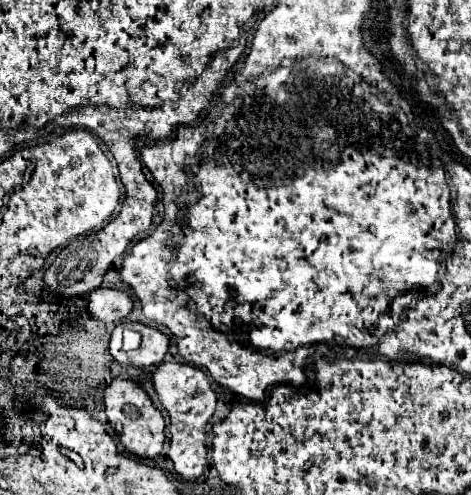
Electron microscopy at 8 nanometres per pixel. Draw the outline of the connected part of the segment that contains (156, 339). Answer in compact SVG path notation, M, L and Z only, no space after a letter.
M126 322L126 326L134 328L142 334L142 344L138 350L126 352L124 356L116 356L116 360L120 364L130 364L136 368L148 368L148 366L160 364L170 348L170 338L164 332L160 332L158 328L146 326L142 322Z

